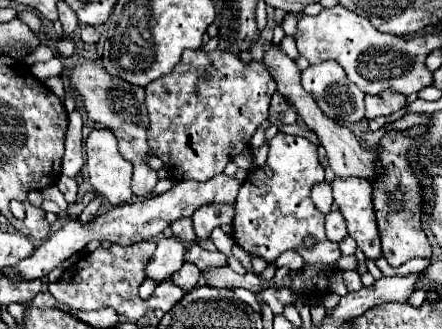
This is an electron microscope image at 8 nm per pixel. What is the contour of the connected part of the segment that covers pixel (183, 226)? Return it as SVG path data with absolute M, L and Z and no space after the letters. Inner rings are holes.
M177 219L177 223L171 223L171 231L173 231L173 235L175 235L179 241L183 241L183 243L197 241L195 235L193 235L191 219Z

